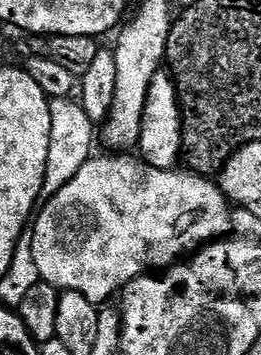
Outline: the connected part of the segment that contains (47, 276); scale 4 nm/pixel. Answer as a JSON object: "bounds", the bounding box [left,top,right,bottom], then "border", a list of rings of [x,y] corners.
{"bounds":[29,156,233,307],"border":[[[91,156],[84,166],[56,195],[46,199],[42,203],[41,209],[34,215],[33,229],[29,234],[29,241],[32,244],[33,261],[37,264],[37,272],[40,279],[49,284],[53,284],[62,291],[72,290],[79,292],[92,305],[102,307],[111,297],[118,295],[123,287],[127,286],[134,278],[142,278],[152,272],[162,272],[196,253],[208,242],[214,242],[230,235],[233,230],[233,206],[228,201],[226,195],[219,189],[218,185],[210,177],[200,176],[194,172],[184,172],[182,169],[162,170],[153,168],[149,163],[143,161],[139,156],[107,156],[111,158],[97,158]]]}

